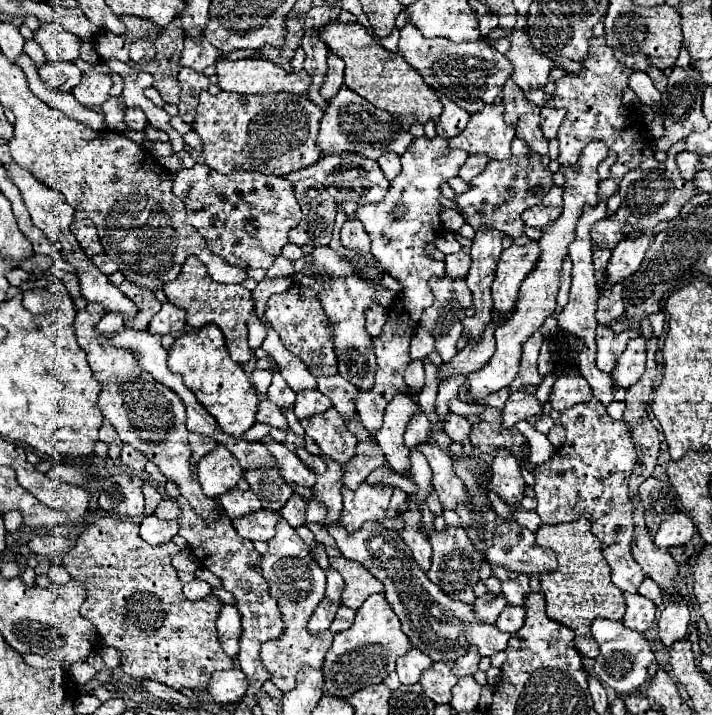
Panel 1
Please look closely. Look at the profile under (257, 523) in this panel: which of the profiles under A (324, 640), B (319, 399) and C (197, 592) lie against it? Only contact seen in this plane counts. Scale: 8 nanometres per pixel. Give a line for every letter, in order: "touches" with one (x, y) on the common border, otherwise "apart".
A: touches (274, 529)
B: apart
C: apart

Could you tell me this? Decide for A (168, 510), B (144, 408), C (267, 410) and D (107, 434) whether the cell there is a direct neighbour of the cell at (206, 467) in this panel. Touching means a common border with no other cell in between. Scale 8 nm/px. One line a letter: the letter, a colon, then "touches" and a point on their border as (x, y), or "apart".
A: apart
B: touches (201, 487)
C: apart
D: apart

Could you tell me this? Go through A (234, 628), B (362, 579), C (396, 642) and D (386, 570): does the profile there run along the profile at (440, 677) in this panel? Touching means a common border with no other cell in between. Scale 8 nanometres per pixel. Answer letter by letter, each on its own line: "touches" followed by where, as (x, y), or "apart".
A: apart
B: apart
C: apart
D: touches (442, 660)

